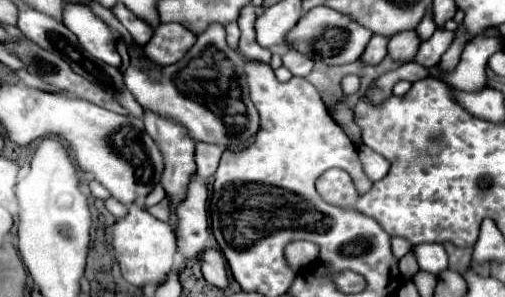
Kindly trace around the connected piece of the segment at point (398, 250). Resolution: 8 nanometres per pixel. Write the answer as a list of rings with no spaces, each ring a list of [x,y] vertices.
[[[393,237],[393,241],[391,241],[391,249],[393,249],[393,255],[395,255],[397,259],[401,259],[401,257],[411,249],[411,245],[409,245],[409,241],[407,241],[407,239]]]

